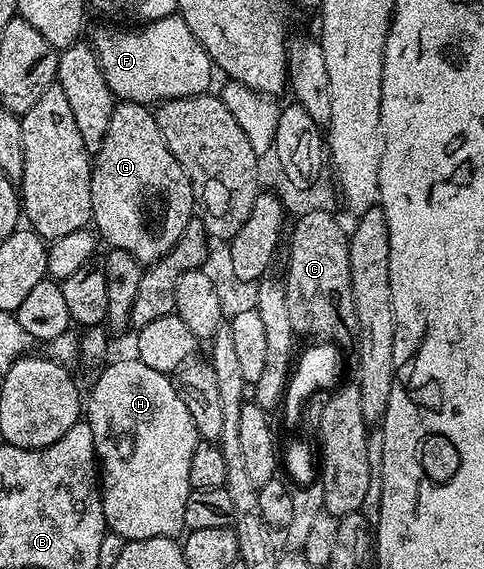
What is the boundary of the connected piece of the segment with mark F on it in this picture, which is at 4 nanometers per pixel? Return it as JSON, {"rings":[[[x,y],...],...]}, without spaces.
{"rings":[[[179,16],[163,18],[141,25],[136,30],[115,30],[100,26],[90,37],[90,45],[98,56],[102,76],[110,84],[110,92],[117,99],[141,104],[159,104],[171,98],[189,98],[205,93],[212,82],[212,58],[198,44],[194,32],[186,28],[186,20]]]}

